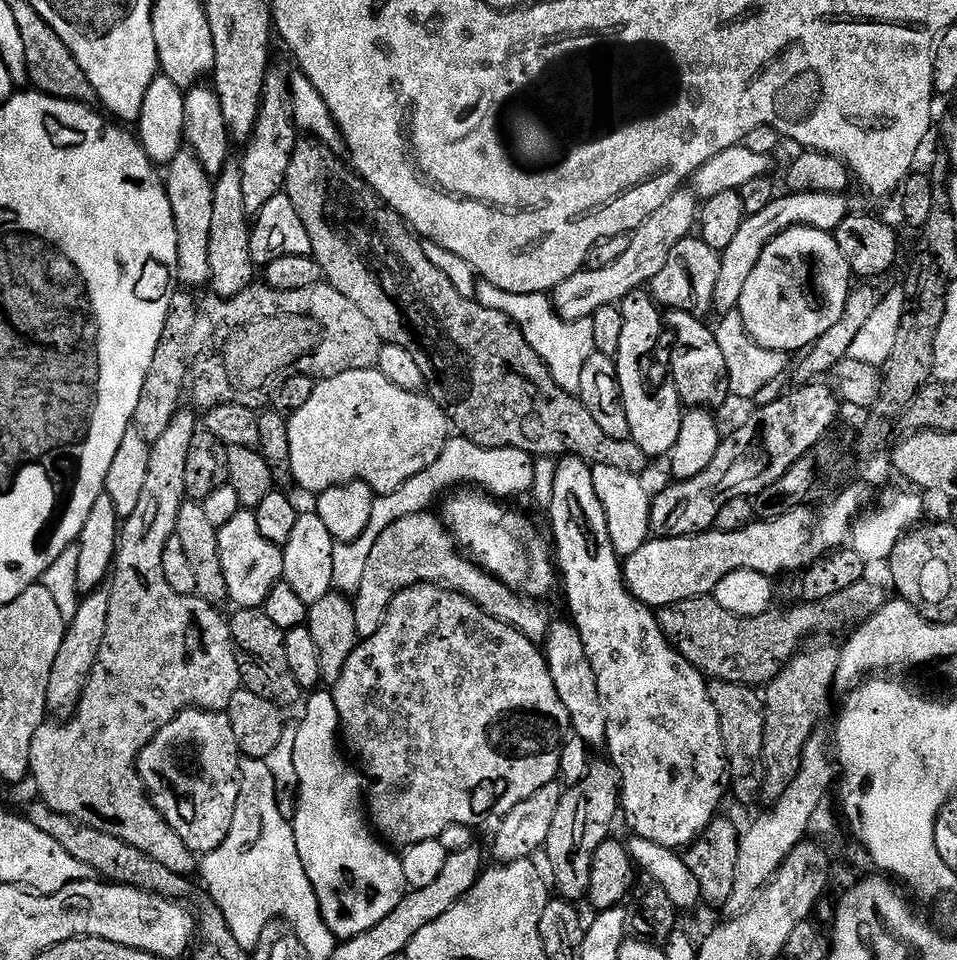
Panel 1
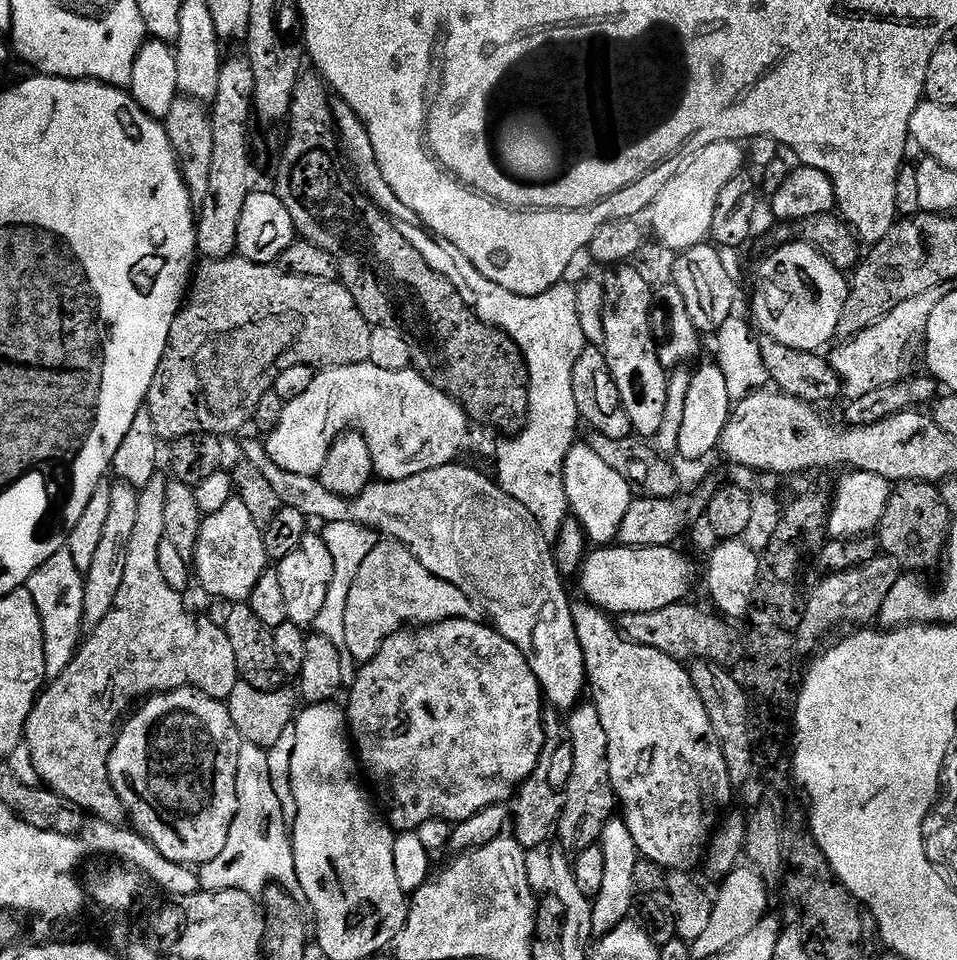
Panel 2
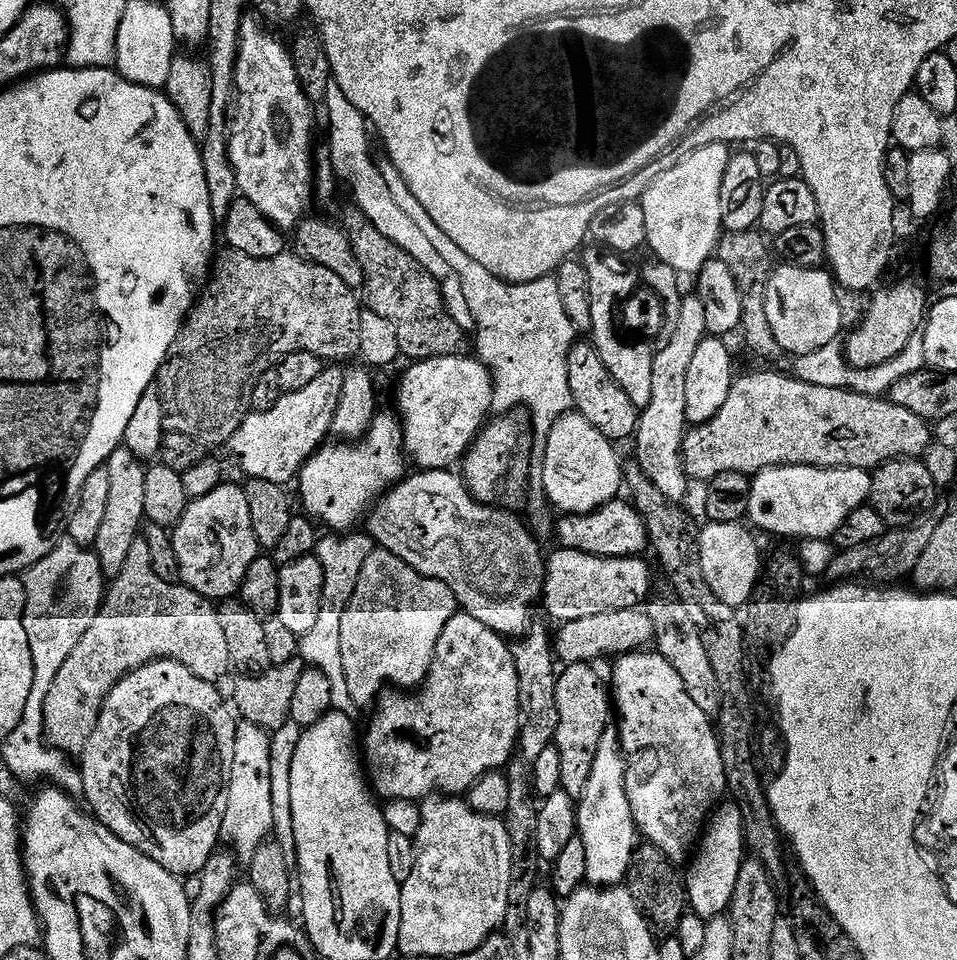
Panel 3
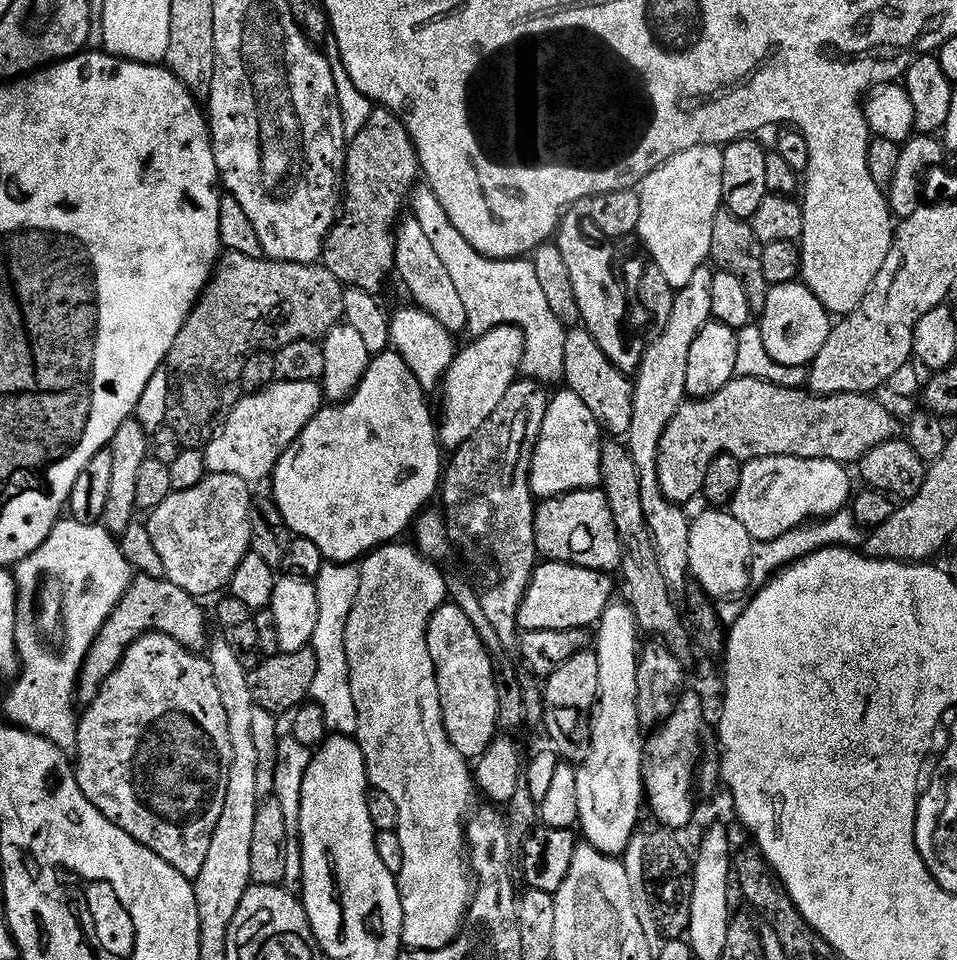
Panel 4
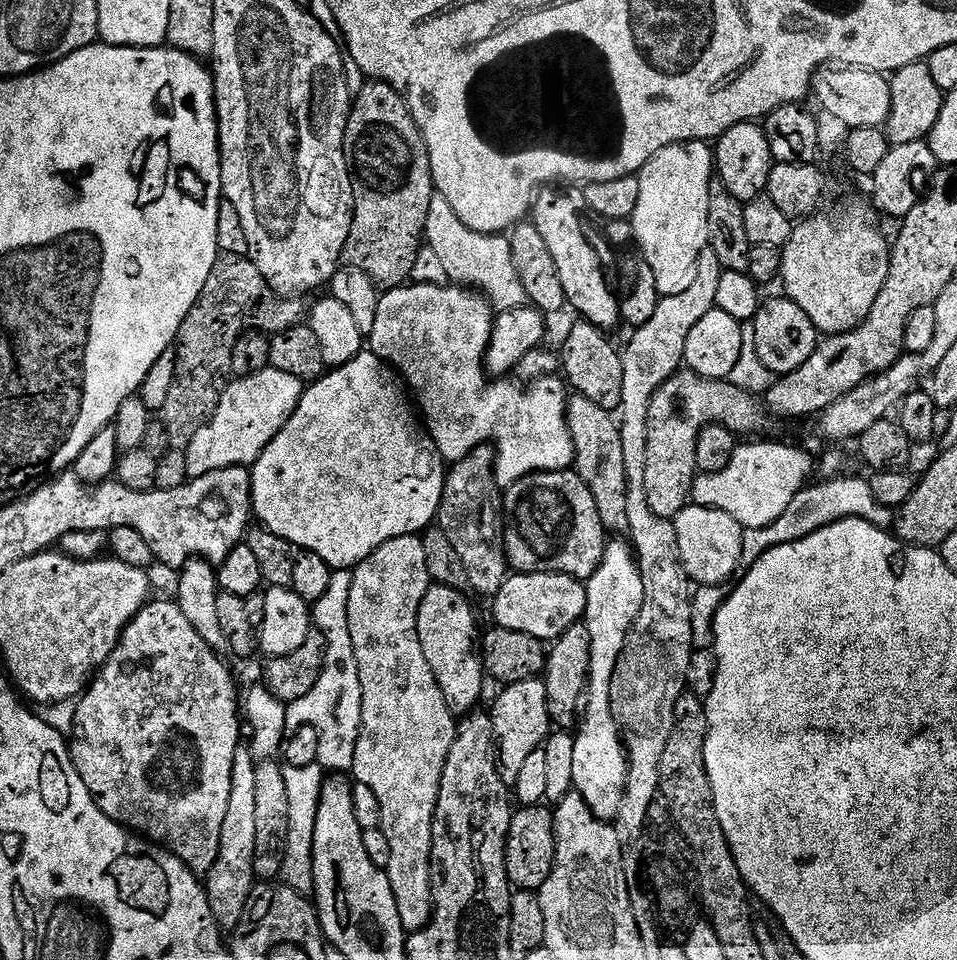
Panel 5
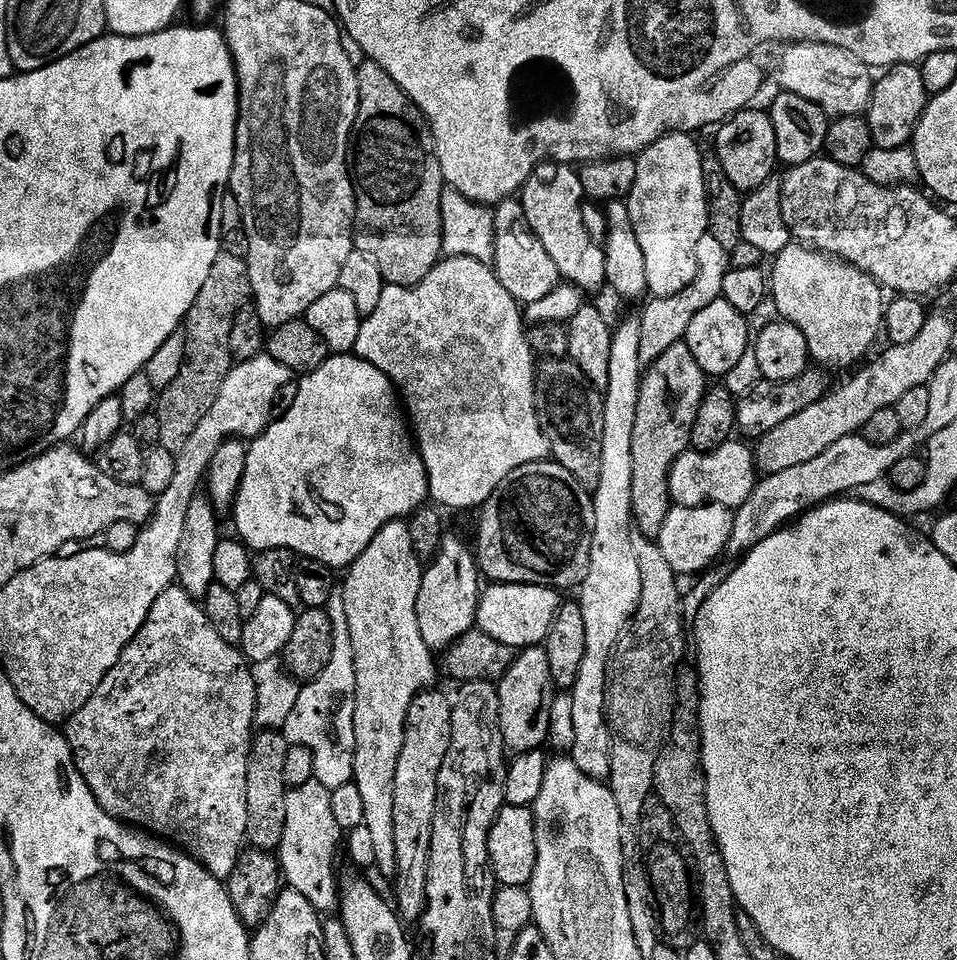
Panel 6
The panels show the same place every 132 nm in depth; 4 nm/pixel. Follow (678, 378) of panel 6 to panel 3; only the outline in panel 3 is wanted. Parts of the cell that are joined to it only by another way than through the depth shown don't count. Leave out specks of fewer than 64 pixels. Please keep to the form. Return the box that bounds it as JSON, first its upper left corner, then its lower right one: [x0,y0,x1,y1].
[682,372,934,482]

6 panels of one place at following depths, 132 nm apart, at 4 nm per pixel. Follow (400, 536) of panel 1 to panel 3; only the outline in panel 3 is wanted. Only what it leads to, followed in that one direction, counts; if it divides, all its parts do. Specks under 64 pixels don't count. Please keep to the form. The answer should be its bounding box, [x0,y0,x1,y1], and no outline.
[342,550,458,709]

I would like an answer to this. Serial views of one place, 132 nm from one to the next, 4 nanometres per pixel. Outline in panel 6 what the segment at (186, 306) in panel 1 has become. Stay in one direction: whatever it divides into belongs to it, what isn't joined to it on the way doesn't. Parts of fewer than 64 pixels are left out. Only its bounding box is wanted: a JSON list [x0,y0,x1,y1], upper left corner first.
[154,252,251,452]

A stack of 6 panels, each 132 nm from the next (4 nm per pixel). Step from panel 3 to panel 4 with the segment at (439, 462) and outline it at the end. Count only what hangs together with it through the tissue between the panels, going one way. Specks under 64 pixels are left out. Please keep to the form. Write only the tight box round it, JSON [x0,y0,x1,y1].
[438,324,524,449]

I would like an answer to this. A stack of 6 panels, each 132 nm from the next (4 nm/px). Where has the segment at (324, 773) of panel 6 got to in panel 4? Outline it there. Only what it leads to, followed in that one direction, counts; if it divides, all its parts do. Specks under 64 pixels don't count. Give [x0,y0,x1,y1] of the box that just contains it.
[310,563,360,737]

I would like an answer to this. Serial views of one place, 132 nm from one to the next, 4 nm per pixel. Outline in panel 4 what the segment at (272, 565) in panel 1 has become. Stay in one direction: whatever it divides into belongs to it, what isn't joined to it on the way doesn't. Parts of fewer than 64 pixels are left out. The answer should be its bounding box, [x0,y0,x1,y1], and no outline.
[146,473,254,598]

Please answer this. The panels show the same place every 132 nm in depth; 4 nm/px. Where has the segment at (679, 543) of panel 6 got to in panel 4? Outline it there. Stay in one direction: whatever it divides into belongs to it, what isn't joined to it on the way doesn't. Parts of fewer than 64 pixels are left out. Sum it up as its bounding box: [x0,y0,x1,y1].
[688,510,752,598]

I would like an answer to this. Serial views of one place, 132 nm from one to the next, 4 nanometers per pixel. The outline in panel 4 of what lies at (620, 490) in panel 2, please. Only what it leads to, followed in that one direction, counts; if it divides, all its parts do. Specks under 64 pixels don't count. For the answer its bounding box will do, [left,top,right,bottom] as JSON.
[528,390,602,500]

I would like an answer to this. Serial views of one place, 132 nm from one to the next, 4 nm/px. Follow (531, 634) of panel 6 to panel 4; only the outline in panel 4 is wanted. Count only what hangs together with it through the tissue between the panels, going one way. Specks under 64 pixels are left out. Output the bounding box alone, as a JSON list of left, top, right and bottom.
[518,563,612,631]

